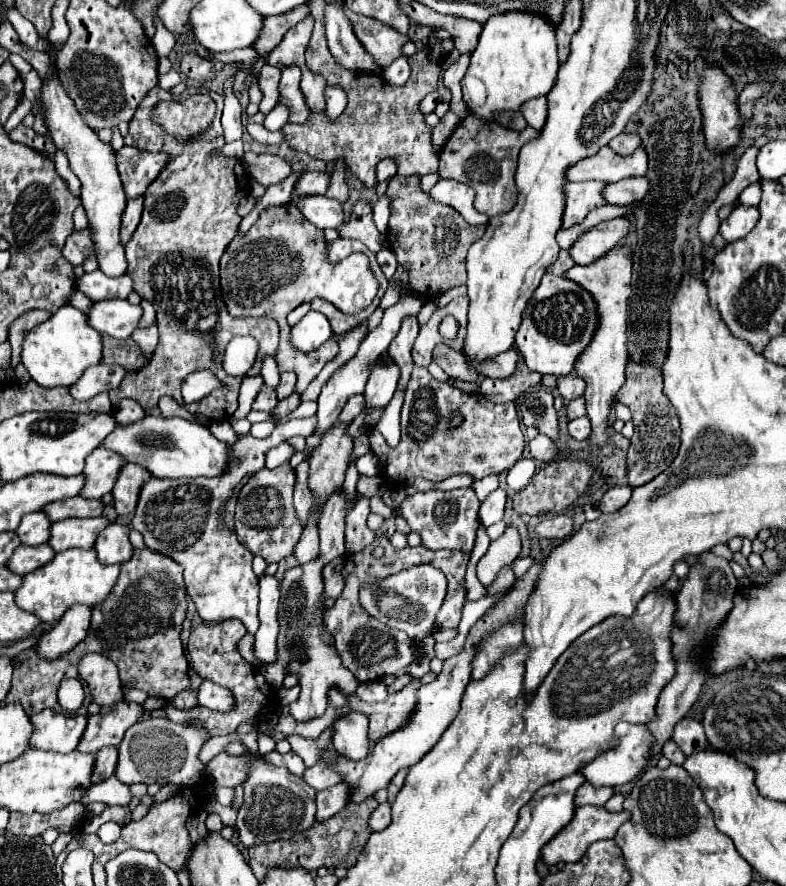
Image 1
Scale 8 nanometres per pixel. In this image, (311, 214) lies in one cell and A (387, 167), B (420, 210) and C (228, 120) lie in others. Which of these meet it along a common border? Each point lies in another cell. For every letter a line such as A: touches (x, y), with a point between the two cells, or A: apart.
A: apart
B: apart
C: apart

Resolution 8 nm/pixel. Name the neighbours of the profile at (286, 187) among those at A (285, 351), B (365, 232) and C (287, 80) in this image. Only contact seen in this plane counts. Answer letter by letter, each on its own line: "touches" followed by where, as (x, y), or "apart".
A: touches (262, 212)
B: apart
C: apart

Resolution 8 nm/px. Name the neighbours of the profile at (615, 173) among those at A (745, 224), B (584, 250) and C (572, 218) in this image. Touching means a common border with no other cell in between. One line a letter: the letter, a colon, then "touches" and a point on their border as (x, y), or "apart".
A: apart
B: apart
C: touches (587, 180)

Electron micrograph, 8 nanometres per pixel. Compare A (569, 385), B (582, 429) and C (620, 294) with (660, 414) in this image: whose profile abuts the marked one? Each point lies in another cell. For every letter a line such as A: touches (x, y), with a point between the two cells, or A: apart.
A: apart
B: apart
C: touches (624, 382)

